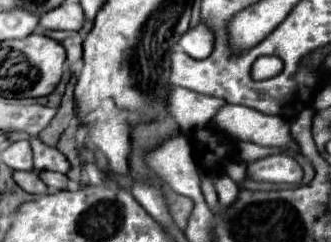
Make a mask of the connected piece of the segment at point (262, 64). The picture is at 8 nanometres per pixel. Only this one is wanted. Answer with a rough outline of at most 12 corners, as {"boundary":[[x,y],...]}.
{"boundary":[[276,56],[258,58],[251,69],[256,81],[269,79],[283,69]]}

